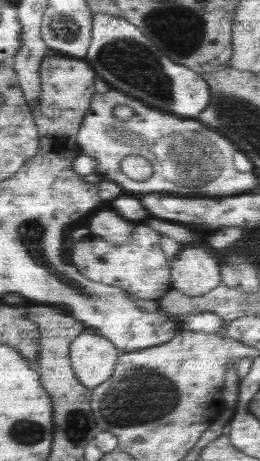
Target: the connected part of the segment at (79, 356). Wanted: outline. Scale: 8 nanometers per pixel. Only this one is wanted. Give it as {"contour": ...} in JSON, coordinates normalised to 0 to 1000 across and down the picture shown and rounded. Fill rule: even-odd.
{"contour":[[[331,714],[269,746],[265,774],[300,829],[358,844],[431,816],[462,766],[415,733]]]}

